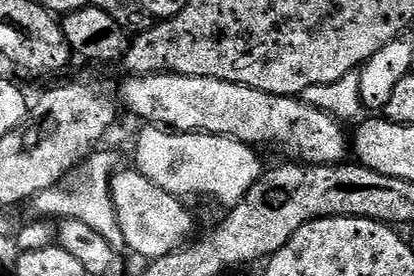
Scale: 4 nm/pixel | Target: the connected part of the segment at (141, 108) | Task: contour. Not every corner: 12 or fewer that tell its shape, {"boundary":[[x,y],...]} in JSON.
{"boundary":[[174,72],[130,75],[146,125],[340,164],[342,121],[303,98]]}

